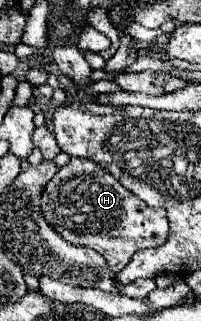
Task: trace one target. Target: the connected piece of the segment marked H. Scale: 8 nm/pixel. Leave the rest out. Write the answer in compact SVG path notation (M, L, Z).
M72 157L52 181L48 181L42 193L42 215L68 243L98 251L110 265L112 273L124 269L136 251L160 247L168 237L164 209L148 207L106 169L100 169L100 165L84 157Z

